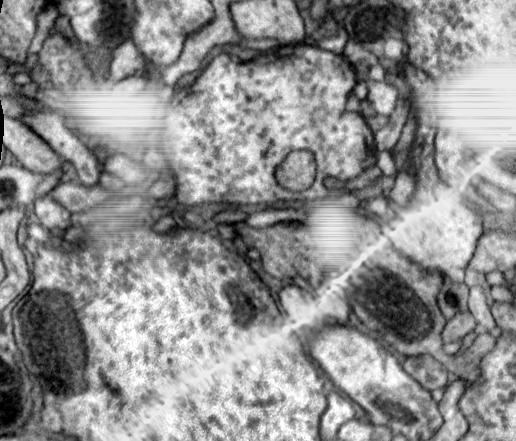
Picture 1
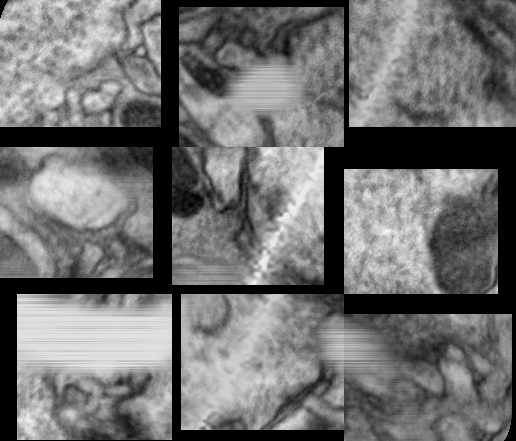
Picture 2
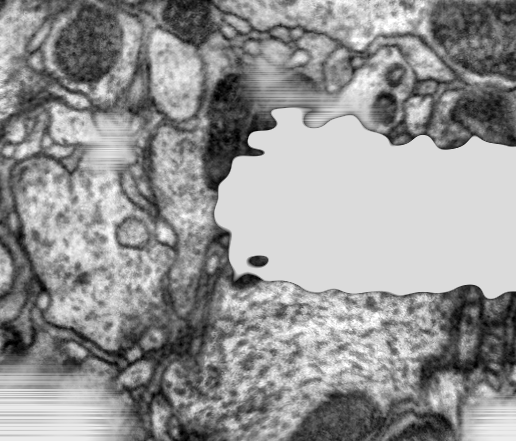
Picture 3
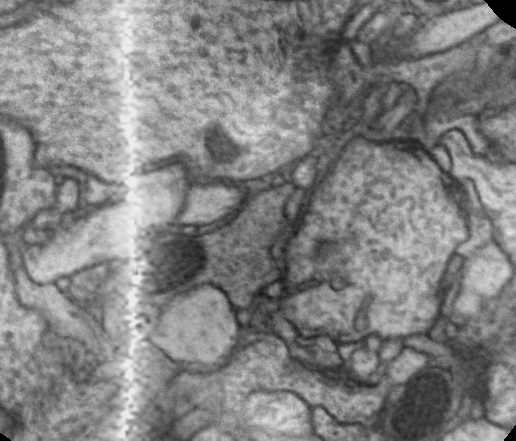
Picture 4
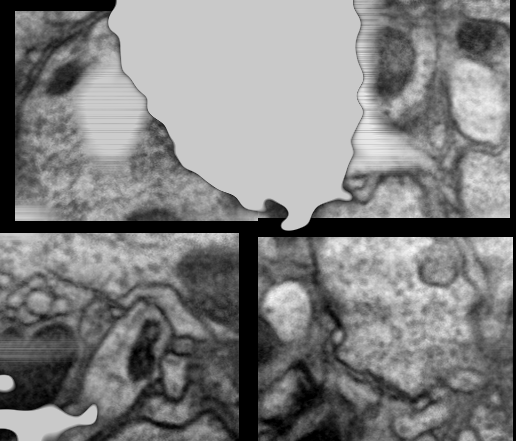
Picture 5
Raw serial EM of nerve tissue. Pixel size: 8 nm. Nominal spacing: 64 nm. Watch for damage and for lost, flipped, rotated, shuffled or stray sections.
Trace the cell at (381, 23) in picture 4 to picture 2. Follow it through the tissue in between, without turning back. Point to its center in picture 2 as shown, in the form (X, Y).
(462, 387)

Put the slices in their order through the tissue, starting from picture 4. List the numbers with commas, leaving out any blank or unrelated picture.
4, 1, 2, 5, 3

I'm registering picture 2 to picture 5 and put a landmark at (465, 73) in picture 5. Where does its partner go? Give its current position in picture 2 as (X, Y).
(41, 195)

